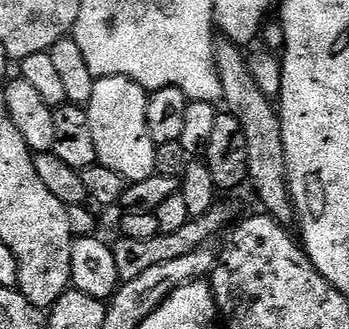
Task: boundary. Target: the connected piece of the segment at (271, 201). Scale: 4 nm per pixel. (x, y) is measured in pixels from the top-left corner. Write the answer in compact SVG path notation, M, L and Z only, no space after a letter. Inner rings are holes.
M221 39L216 44L216 69L222 82L222 104L238 122L242 122L242 134L246 134L246 162L248 163L248 180L260 199L265 213L273 216L279 224L288 226L293 223L294 209L292 195L288 189L288 167L286 150L282 146L282 126L277 105L254 82L254 74L248 69L248 56L241 45L231 44Z

